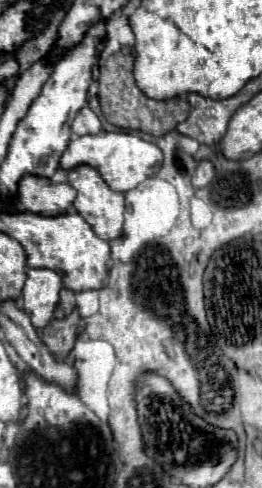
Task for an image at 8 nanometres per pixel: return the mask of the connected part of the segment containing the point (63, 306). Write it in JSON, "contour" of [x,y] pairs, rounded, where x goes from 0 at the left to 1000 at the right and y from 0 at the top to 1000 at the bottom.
{"contour":[[[237,590],[229,594],[229,615],[221,615],[221,627],[206,635],[206,652],[244,652],[260,648],[290,627],[290,615],[282,615],[282,598],[275,594],[252,594]]]}

